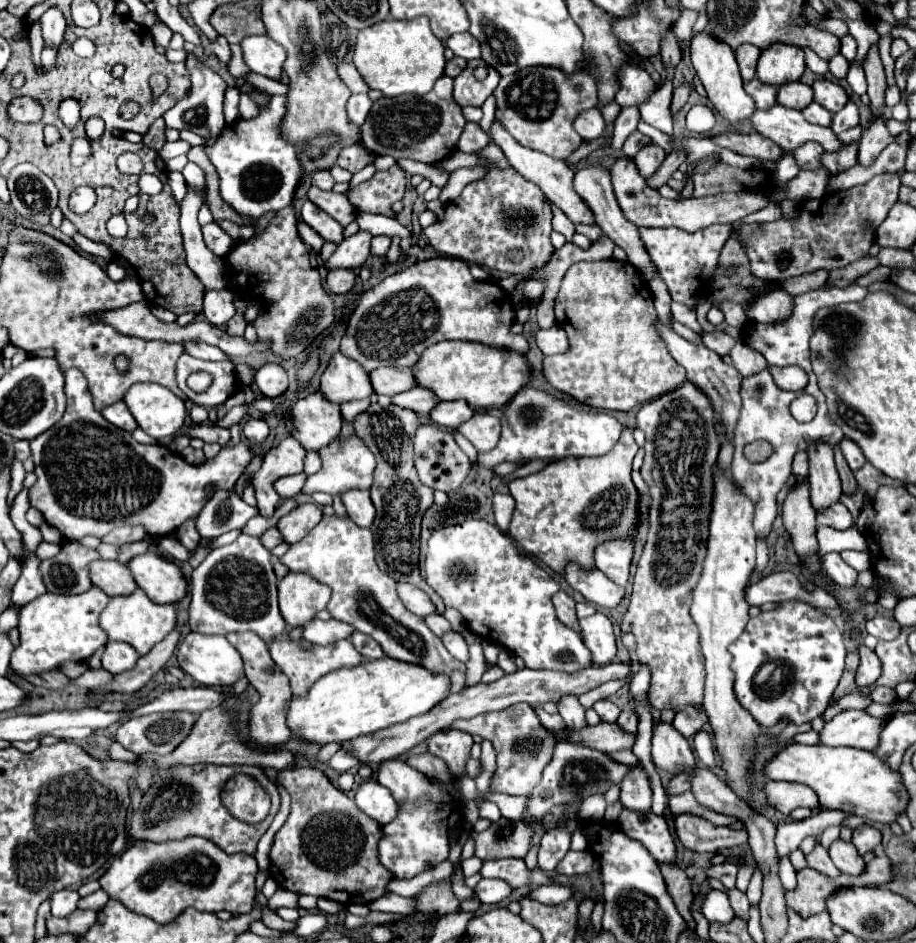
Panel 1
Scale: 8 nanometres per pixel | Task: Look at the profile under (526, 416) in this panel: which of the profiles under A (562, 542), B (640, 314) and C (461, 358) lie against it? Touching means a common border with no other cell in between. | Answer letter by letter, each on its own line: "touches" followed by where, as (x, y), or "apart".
A: touches (594, 455)
B: touches (603, 409)
C: touches (513, 397)

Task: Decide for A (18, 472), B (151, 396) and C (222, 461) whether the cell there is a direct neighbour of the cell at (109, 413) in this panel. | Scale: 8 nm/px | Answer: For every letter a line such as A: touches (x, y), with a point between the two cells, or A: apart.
A: apart
B: touches (131, 413)
C: touches (114, 424)

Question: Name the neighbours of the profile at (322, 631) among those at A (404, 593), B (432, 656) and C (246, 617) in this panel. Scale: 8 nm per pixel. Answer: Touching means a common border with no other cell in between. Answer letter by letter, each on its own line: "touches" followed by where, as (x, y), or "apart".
A: apart
B: touches (343, 622)
C: apart

